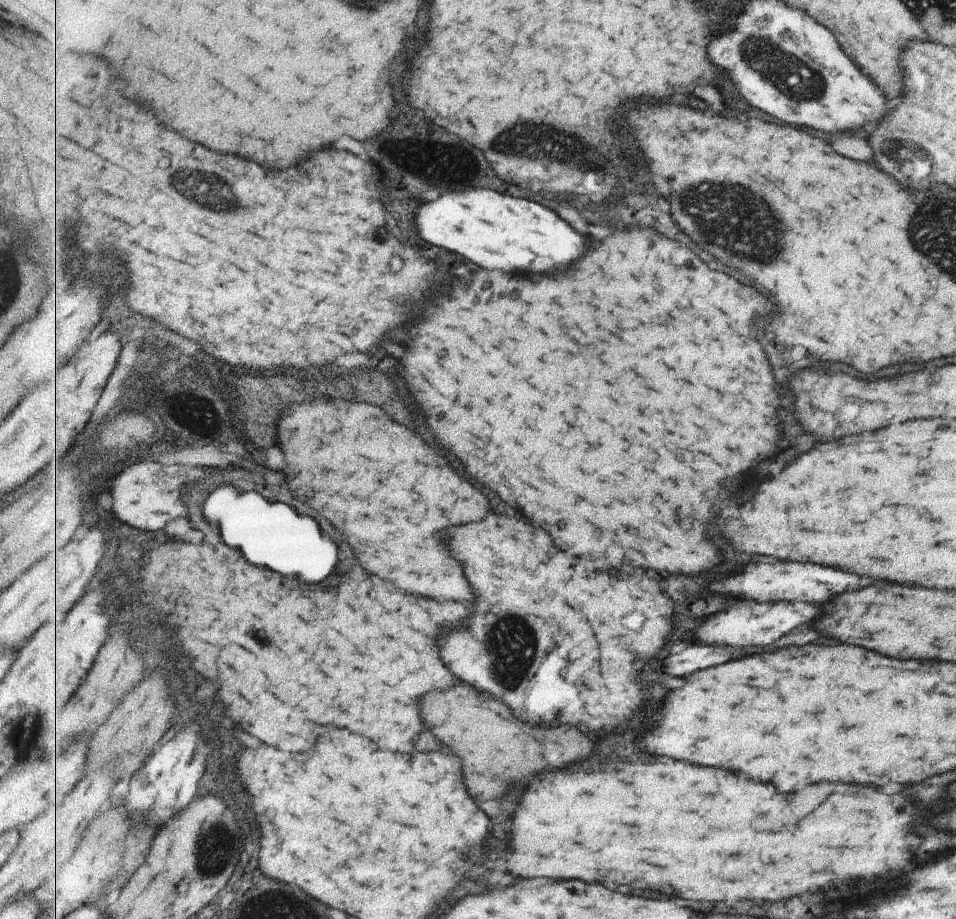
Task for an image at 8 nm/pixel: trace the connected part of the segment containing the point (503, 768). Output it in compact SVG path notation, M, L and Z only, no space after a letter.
M461 682L449 690L437 692L435 698L429 694L429 698L421 702L421 718L425 718L425 724L429 726L429 730L433 730L433 734L437 734L437 740L443 746L449 746L449 750L453 750L465 762L465 786L469 786L469 794L473 794L473 798L481 798L481 800L499 798L521 780L529 780L531 776L543 770L563 768L567 764L585 760L593 754L593 740L587 734L583 734L579 728L575 726L569 726L569 728L545 726L543 728L543 726L521 722L505 702L497 698L489 698L489 694L485 692L475 692L475 690L467 692L467 688L471 686Z

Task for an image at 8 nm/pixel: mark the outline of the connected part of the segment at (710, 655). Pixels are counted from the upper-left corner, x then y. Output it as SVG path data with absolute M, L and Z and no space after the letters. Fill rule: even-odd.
M691 644L683 652L671 654L667 658L667 674L671 676L687 676L689 672L697 672L709 666L717 666L729 662L731 658L739 658L739 652L731 652L729 648L713 648L703 644Z

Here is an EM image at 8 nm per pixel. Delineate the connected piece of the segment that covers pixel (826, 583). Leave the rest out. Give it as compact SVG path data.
M775 562L775 564L749 564L747 574L745 570L733 574L731 578L723 578L711 584L715 592L721 594L731 594L731 596L741 596L747 600L763 600L763 602L777 602L777 600L787 600L787 602L817 602L829 600L831 596L837 596L847 590L857 590L863 586L869 586L875 580L869 578L859 578L847 572L841 572L837 568L827 568L827 566L817 566L817 564L801 564L801 562Z

